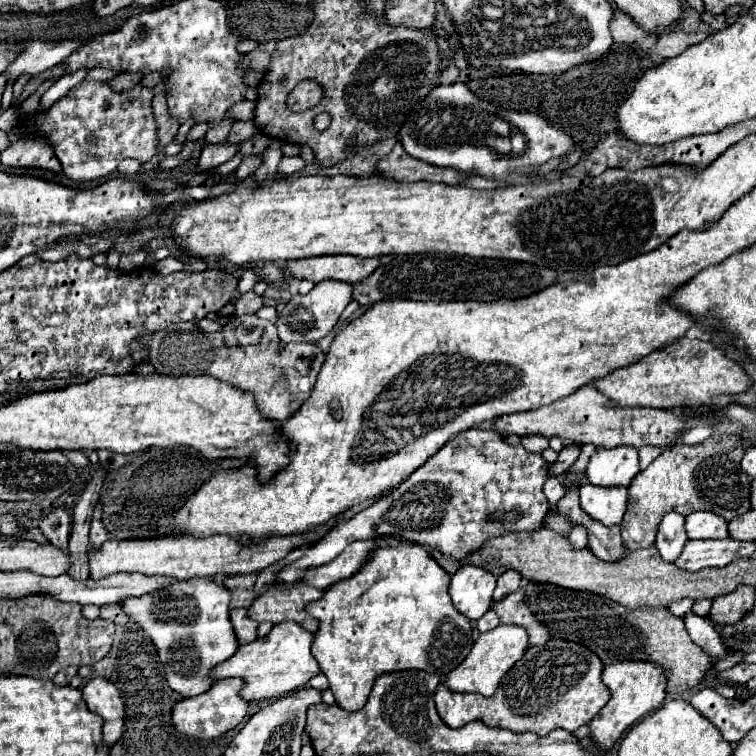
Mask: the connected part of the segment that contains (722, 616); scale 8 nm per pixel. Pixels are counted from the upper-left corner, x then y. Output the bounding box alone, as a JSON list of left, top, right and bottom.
[710,586,754,624]

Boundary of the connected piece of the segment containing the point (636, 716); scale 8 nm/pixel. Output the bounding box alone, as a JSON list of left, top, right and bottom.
[588,660,666,752]

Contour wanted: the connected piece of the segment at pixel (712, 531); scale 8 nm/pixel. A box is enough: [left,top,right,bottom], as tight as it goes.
[686,512,728,540]

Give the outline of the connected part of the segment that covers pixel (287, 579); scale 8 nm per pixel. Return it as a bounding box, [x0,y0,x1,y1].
[274,428,548,588]

